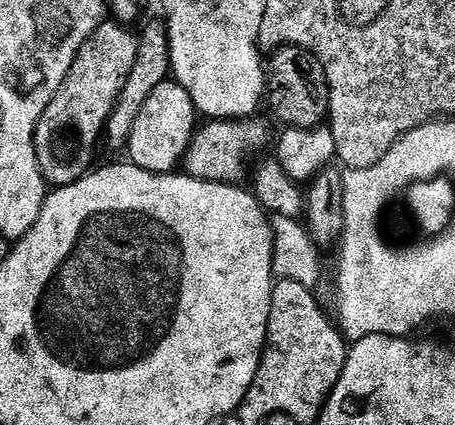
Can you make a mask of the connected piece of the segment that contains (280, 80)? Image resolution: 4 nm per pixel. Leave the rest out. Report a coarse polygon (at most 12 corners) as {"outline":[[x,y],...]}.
{"outline":[[309,52],[266,64],[268,106],[284,126],[321,127],[329,84]]}

